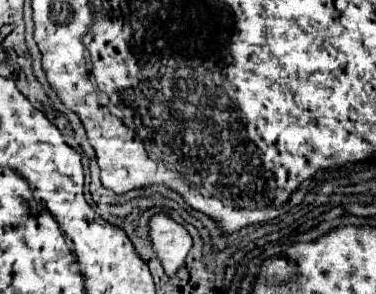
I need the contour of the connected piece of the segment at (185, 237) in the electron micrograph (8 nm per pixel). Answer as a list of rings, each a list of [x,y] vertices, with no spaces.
[[[162,211],[150,217],[148,233],[154,255],[160,259],[166,275],[174,277],[176,271],[182,267],[188,251],[192,249],[190,233]]]

